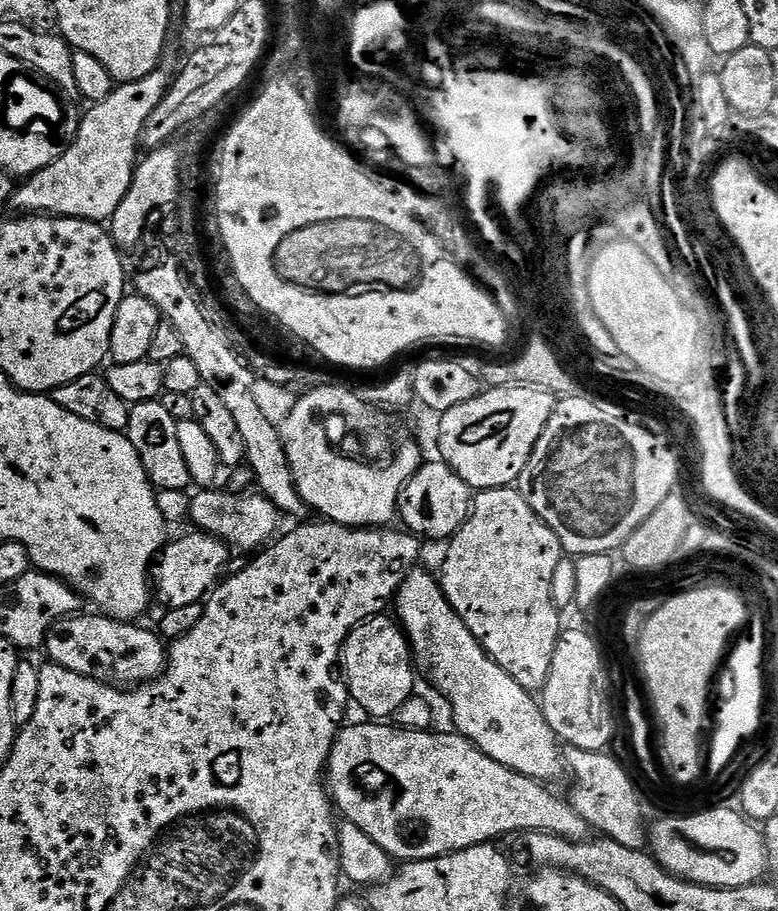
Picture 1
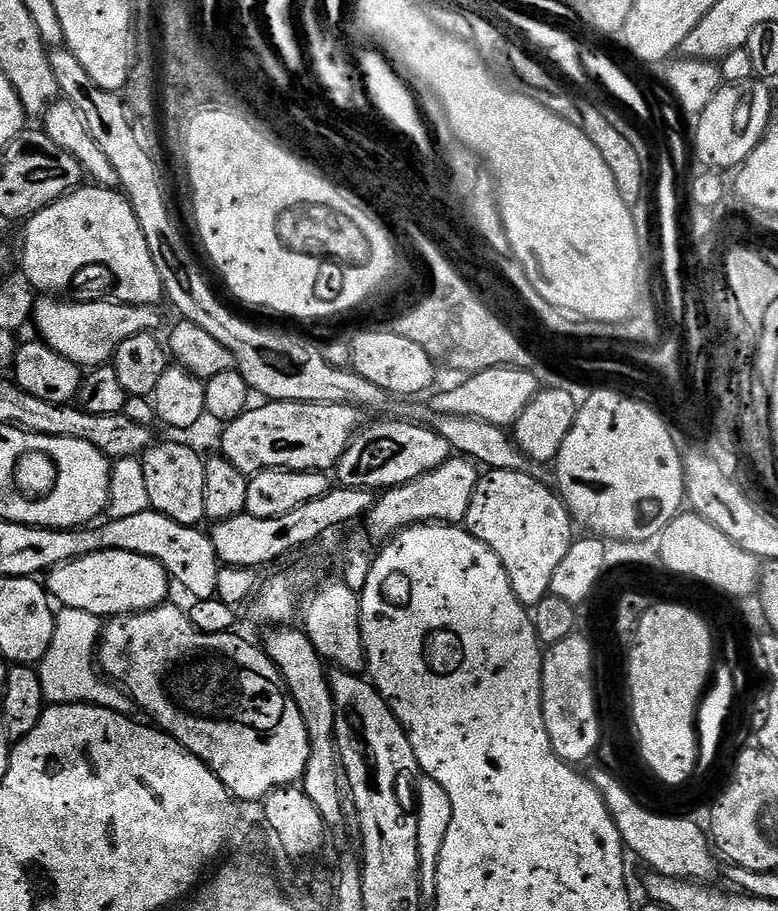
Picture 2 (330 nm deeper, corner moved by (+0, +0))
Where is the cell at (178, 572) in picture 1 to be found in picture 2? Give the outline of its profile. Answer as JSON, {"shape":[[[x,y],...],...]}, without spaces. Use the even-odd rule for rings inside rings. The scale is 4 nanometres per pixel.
{"shape":[[[102,550],[86,554],[77,560],[59,564],[46,576],[46,591],[57,605],[86,610],[101,618],[131,616],[159,608],[169,599],[170,577],[154,558],[142,554],[130,554],[130,550]]]}

